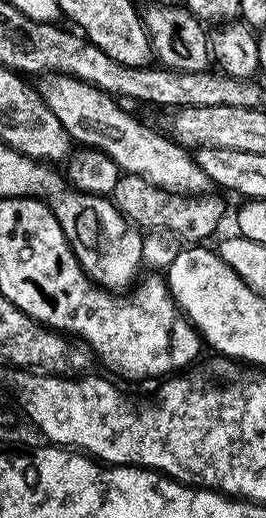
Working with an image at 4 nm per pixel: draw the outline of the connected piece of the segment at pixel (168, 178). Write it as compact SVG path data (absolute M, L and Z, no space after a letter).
M54 73L40 74L37 90L45 105L49 105L53 117L61 121L76 144L104 151L119 166L120 172L145 177L153 185L163 187L166 191L203 193L212 186L210 177L195 164L188 148L174 138L166 139L153 128L146 127L141 120L134 119L125 108L118 107L123 105L117 102L116 96L77 77Z

